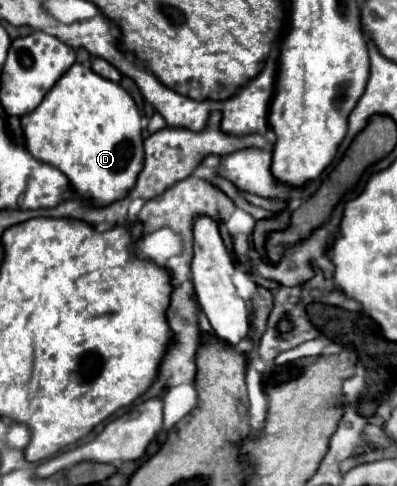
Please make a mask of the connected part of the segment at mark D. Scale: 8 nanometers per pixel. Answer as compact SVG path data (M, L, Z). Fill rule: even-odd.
M73 63L59 77L41 105L21 117L21 125L31 155L59 169L79 195L89 193L95 203L123 199L143 167L143 129L133 97L119 83L103 79L81 63Z

